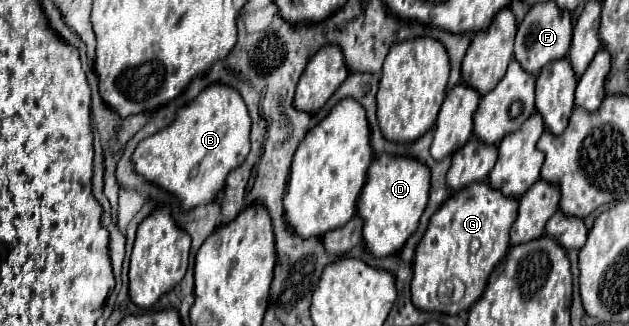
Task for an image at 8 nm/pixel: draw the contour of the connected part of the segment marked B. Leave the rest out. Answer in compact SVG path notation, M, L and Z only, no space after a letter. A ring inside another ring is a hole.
M216 83L182 107L172 125L144 139L136 147L136 171L148 181L174 193L180 199L182 209L198 207L218 197L224 189L226 175L244 163L250 151L248 135L250 117L242 97L232 87Z

